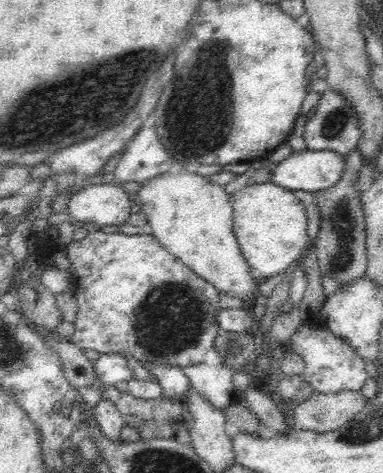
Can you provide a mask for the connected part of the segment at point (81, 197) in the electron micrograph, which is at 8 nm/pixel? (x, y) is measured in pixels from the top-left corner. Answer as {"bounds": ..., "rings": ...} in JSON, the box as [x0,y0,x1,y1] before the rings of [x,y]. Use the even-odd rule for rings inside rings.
{"bounds":[66,183,131,225],"rings":[[[101,183],[74,188],[66,201],[66,214],[75,224],[124,225],[131,206],[120,185]]]}

